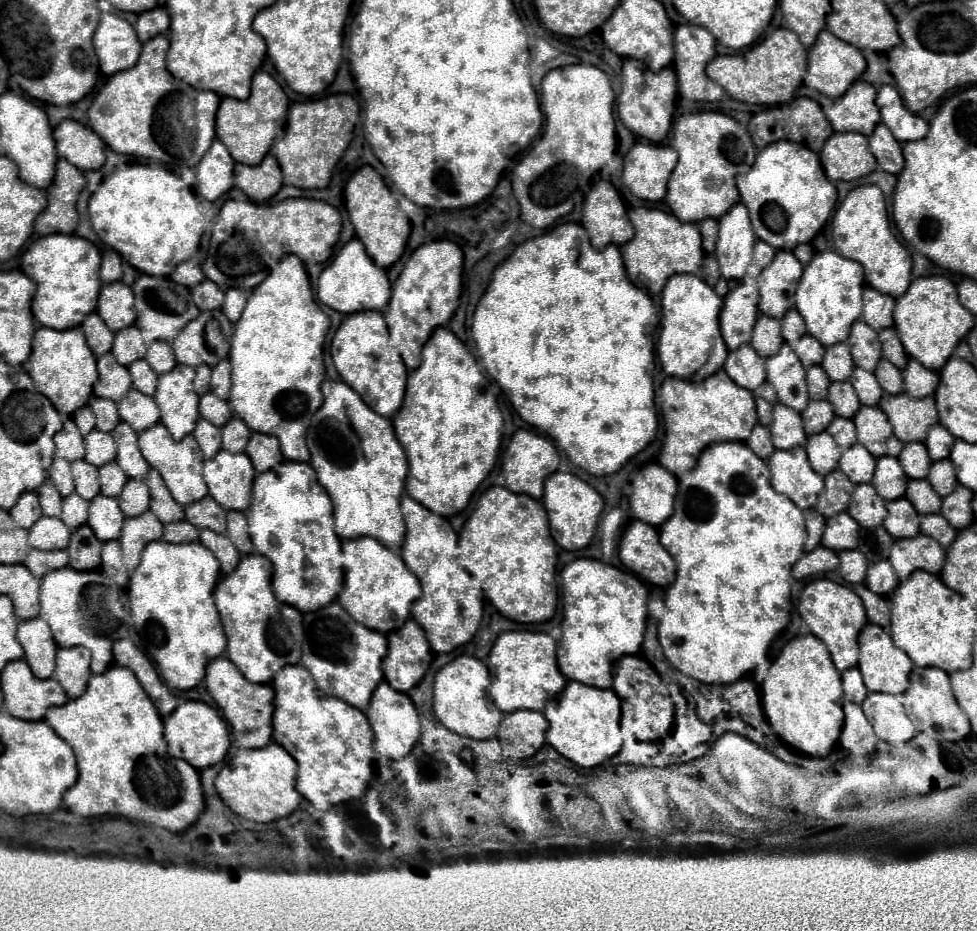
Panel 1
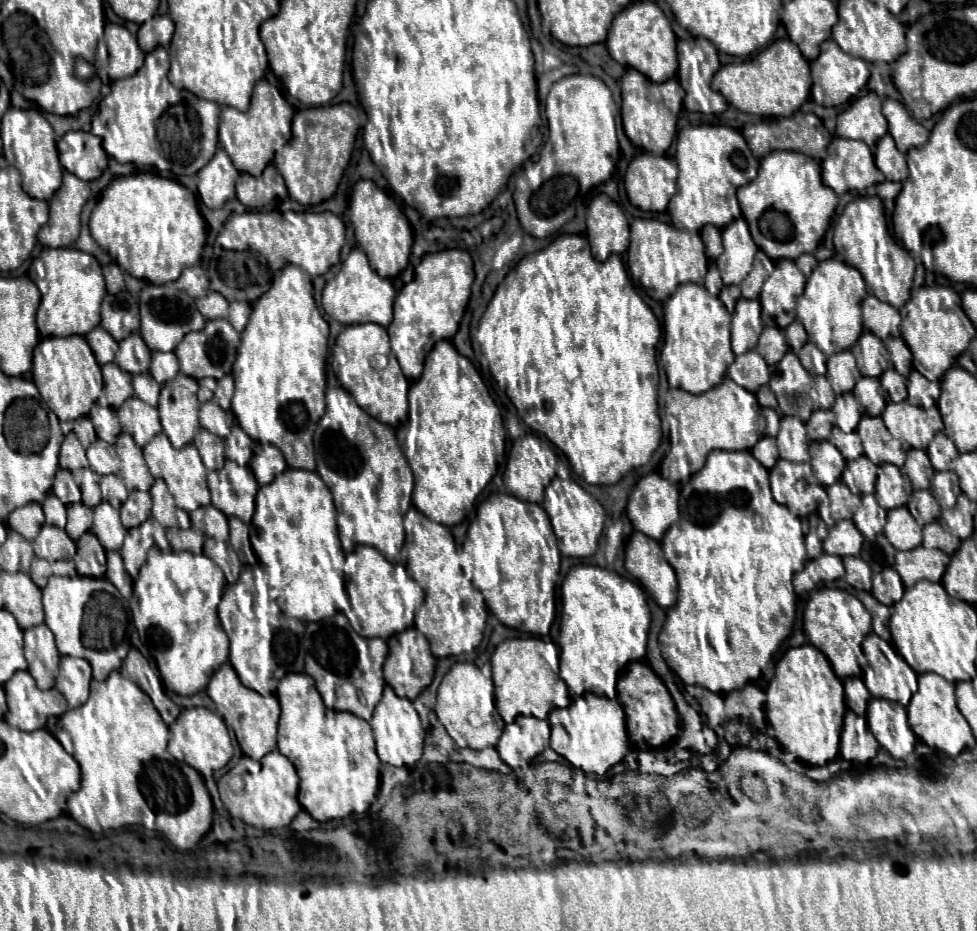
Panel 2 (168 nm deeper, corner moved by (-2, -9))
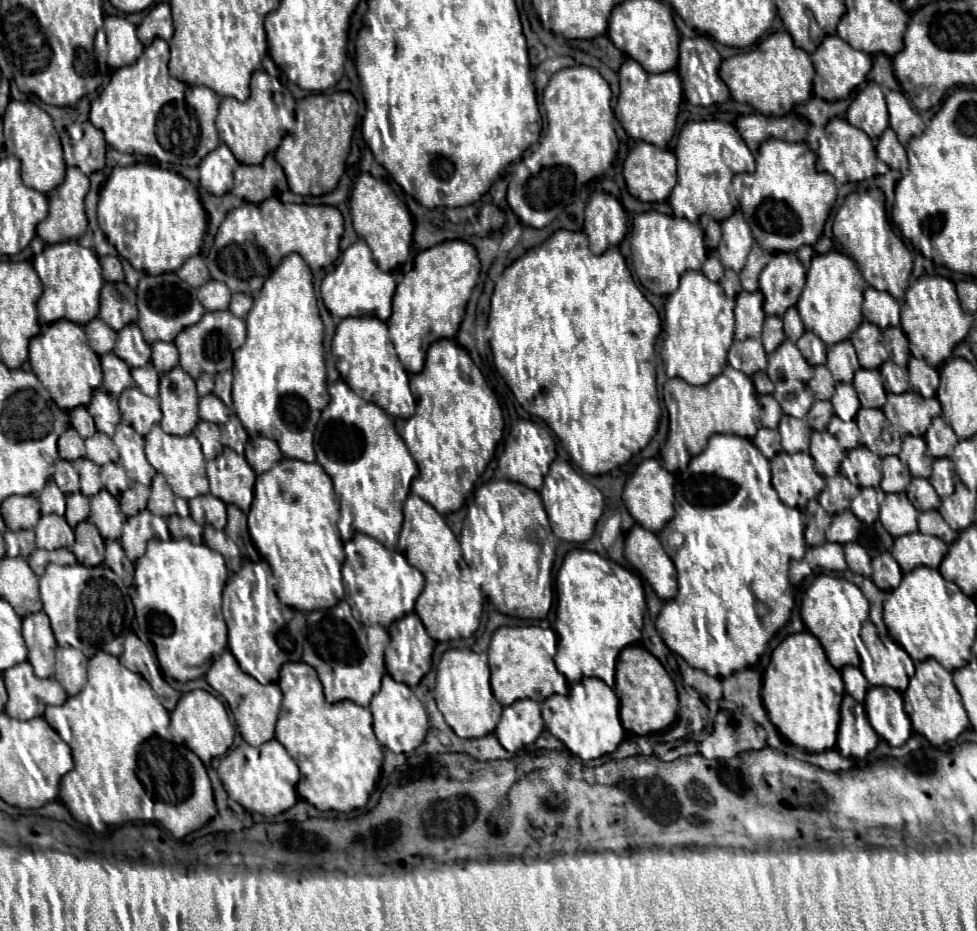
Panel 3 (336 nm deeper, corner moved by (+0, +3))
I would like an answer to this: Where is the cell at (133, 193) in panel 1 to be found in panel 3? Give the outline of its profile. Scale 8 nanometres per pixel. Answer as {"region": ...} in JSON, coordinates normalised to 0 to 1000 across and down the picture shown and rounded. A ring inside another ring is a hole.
{"region":[[[136,176],[136,178],[120,178],[103,202],[103,221],[99,219],[99,238],[107,249],[110,258],[118,266],[130,266],[130,279],[138,290],[144,290],[155,296],[163,296],[167,292],[179,292],[193,277],[204,273],[208,262],[208,251],[212,245],[210,223],[204,217],[204,208],[200,200],[181,185],[167,183],[155,176]]]}

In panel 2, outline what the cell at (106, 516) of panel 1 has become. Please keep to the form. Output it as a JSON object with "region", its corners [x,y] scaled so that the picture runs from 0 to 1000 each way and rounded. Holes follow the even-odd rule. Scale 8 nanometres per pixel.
{"region":[[[103,539],[101,544],[95,546],[95,552],[97,552],[95,571],[101,578],[103,586],[107,591],[122,591],[128,578],[128,567],[122,559],[122,550],[114,546],[114,541]]]}

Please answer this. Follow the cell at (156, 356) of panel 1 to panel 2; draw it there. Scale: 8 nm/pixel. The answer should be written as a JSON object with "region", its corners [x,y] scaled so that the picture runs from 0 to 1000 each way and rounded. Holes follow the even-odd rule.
{"region":[[[157,378],[153,400],[163,412],[169,412],[171,408],[177,408],[183,402],[181,382],[177,378]]]}

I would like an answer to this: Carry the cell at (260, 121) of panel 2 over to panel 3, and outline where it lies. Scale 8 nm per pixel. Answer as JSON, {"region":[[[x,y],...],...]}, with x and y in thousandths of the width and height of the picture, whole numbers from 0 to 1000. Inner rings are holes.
{"region":[[[263,75],[257,86],[257,103],[251,110],[228,105],[222,125],[222,140],[234,161],[247,176],[267,176],[271,165],[281,163],[290,146],[302,131],[302,107],[297,98],[284,84],[271,75]]]}

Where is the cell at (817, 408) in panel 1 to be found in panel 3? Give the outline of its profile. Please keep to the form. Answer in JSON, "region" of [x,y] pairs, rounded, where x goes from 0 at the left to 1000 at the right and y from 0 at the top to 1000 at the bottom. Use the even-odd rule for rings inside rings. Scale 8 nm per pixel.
{"region":[[[836,430],[836,432],[832,432],[832,436],[830,436],[828,445],[824,447],[824,451],[826,451],[826,455],[828,455],[832,462],[844,462],[846,455],[849,455],[849,451],[851,451],[851,447],[853,447],[853,436],[851,436],[851,432],[840,432],[840,430]]]}

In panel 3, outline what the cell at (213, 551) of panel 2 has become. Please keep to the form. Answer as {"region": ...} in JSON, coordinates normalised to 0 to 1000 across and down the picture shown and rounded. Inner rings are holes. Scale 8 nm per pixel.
{"region":[[[210,565],[208,582],[230,599],[230,606],[232,606],[234,614],[238,614],[238,617],[245,614],[245,610],[247,610],[247,595],[245,595],[245,589],[241,586],[241,582],[236,582],[236,580],[232,578],[232,574],[230,574],[228,569]]]}

